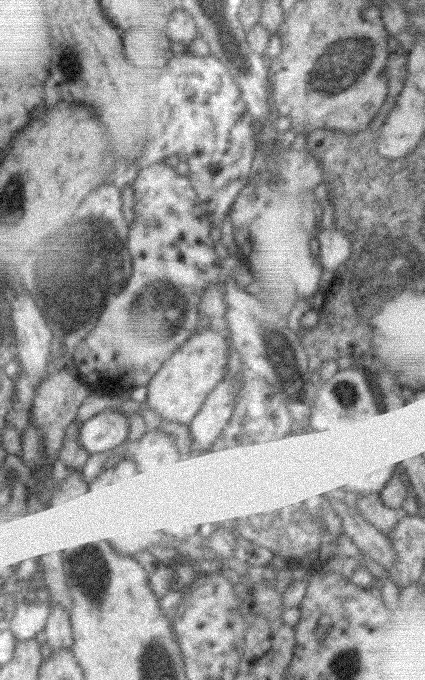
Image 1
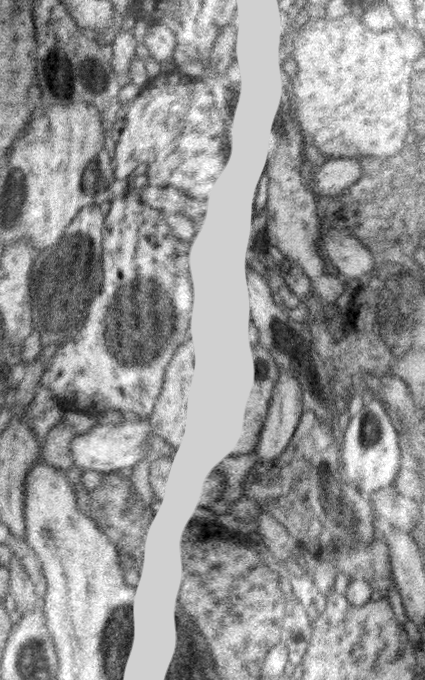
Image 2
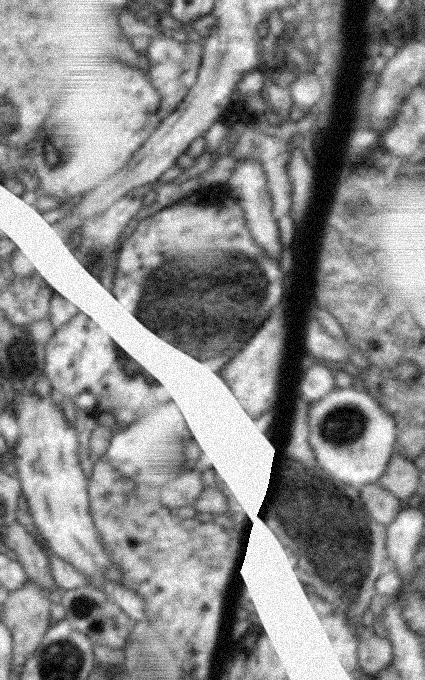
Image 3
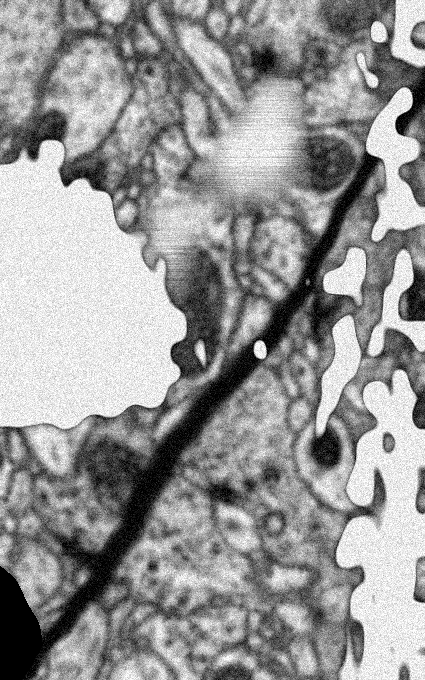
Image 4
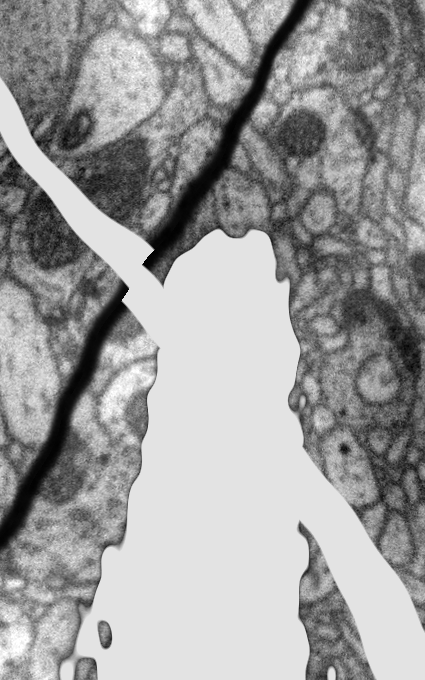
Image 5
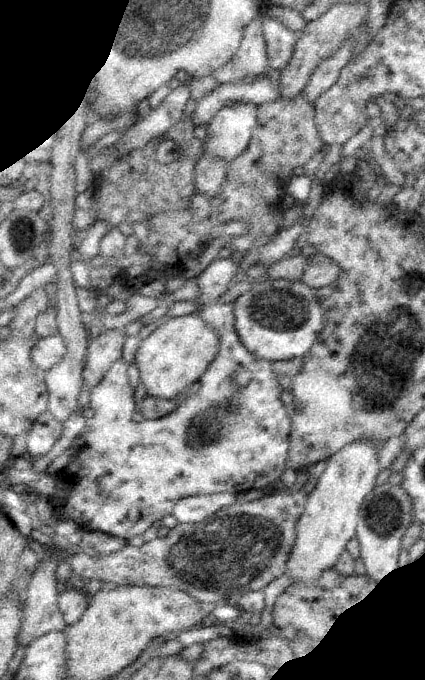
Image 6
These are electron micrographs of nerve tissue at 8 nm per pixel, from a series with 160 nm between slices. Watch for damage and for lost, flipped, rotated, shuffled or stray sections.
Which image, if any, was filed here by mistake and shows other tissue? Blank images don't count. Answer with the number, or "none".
none

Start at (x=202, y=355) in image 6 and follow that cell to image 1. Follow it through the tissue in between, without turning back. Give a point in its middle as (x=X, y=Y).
(x=179, y=389)

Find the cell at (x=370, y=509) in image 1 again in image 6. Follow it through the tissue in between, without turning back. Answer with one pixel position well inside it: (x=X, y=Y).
(x=250, y=58)

